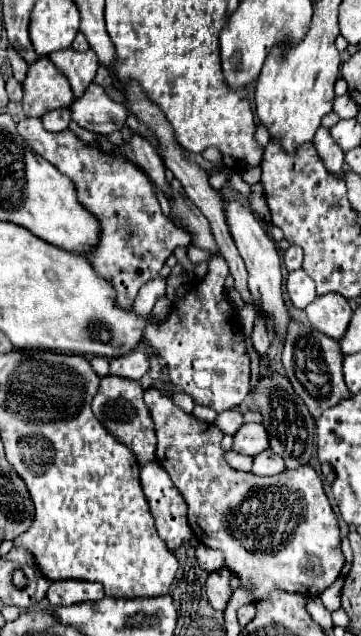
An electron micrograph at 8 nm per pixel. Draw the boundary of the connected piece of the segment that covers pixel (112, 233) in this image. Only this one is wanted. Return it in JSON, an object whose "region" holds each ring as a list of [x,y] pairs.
{"region":[[[21,119],[17,123],[17,131],[33,151],[45,157],[75,183],[79,201],[85,203],[85,207],[101,221],[99,245],[87,259],[95,271],[115,287],[117,303],[121,307],[131,307],[141,285],[159,275],[163,263],[175,247],[189,245],[189,233],[175,227],[161,213],[147,175],[123,157],[83,143],[71,129],[49,133],[41,119]]]}

